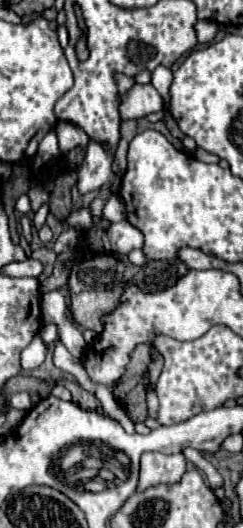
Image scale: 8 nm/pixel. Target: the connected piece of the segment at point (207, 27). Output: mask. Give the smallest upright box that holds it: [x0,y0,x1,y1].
[196,20,218,44]

